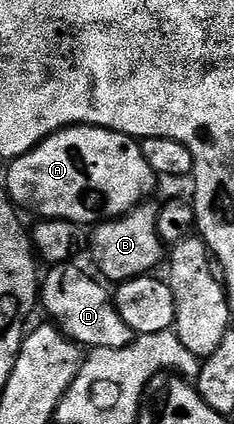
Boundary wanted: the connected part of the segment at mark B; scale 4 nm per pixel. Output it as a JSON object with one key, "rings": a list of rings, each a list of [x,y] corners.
{"rings":[[[147,201],[133,207],[127,215],[121,215],[119,219],[108,219],[97,224],[89,232],[88,255],[94,258],[99,271],[97,274],[103,280],[111,279],[111,284],[117,285],[157,272],[156,269],[161,263],[163,266],[164,244],[158,232],[158,209],[157,202]]]}

